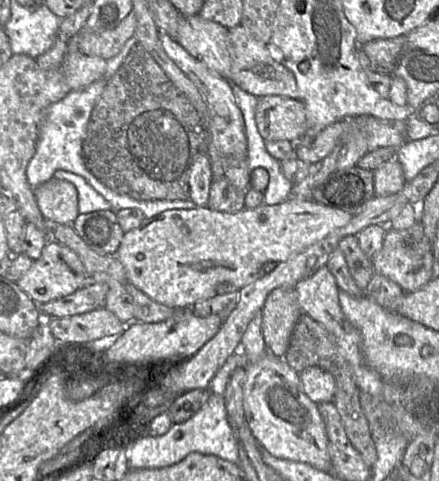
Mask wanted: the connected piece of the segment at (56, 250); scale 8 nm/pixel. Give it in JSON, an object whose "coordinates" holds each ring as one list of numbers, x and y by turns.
{"coordinates":[[49,240,40,257,33,261,30,268,16,281,16,284,34,302,40,305,70,295,80,289,86,275,81,260,72,250,55,240]]}

